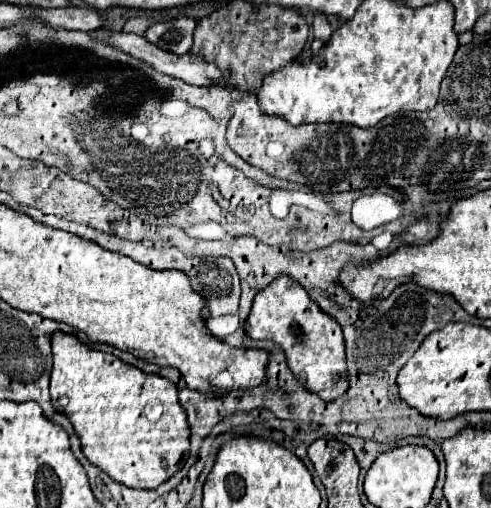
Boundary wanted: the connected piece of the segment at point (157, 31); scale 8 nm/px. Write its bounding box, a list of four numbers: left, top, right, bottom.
[145,18,193,54]

